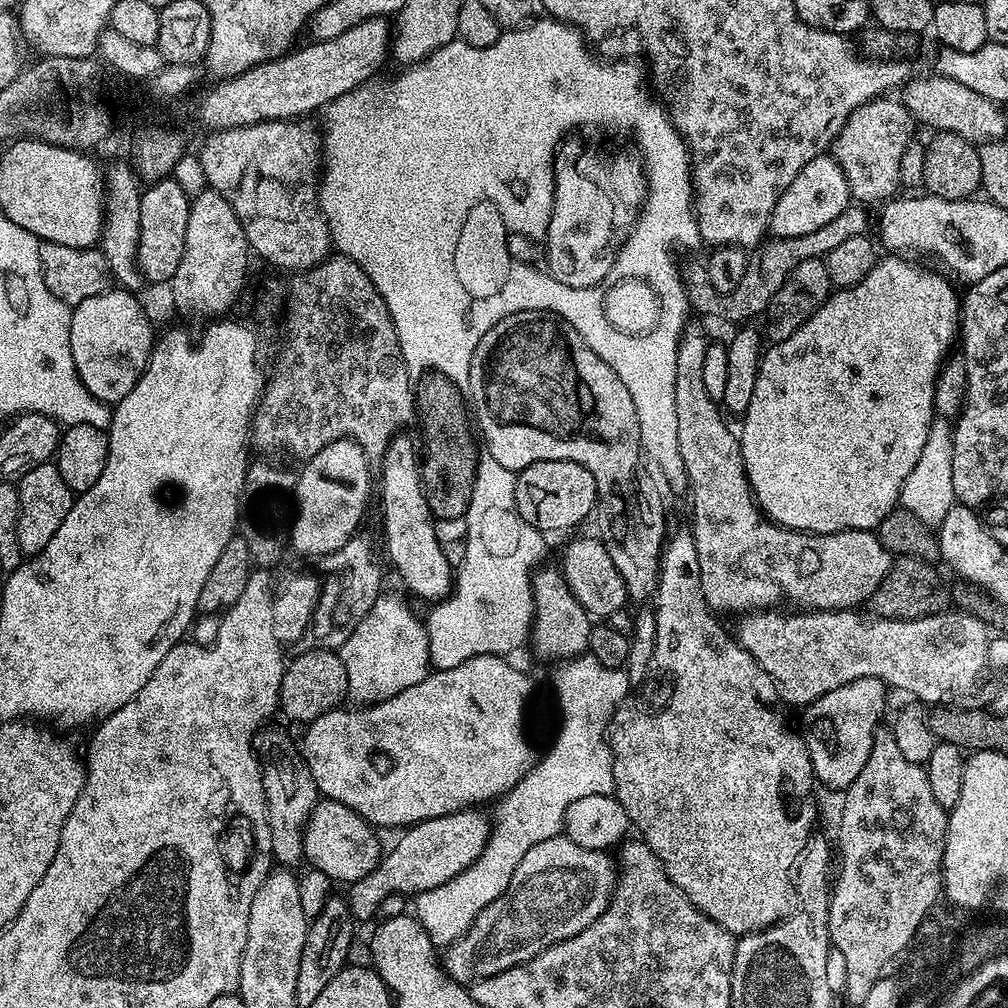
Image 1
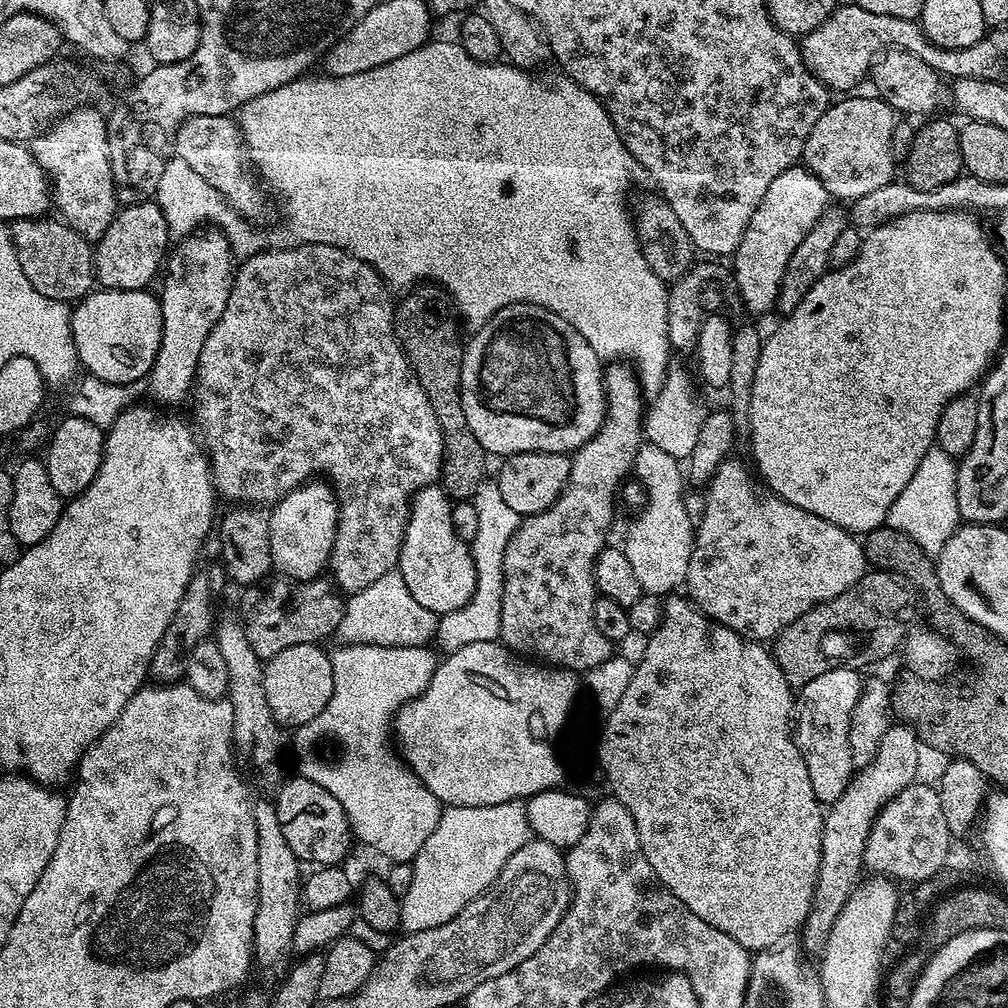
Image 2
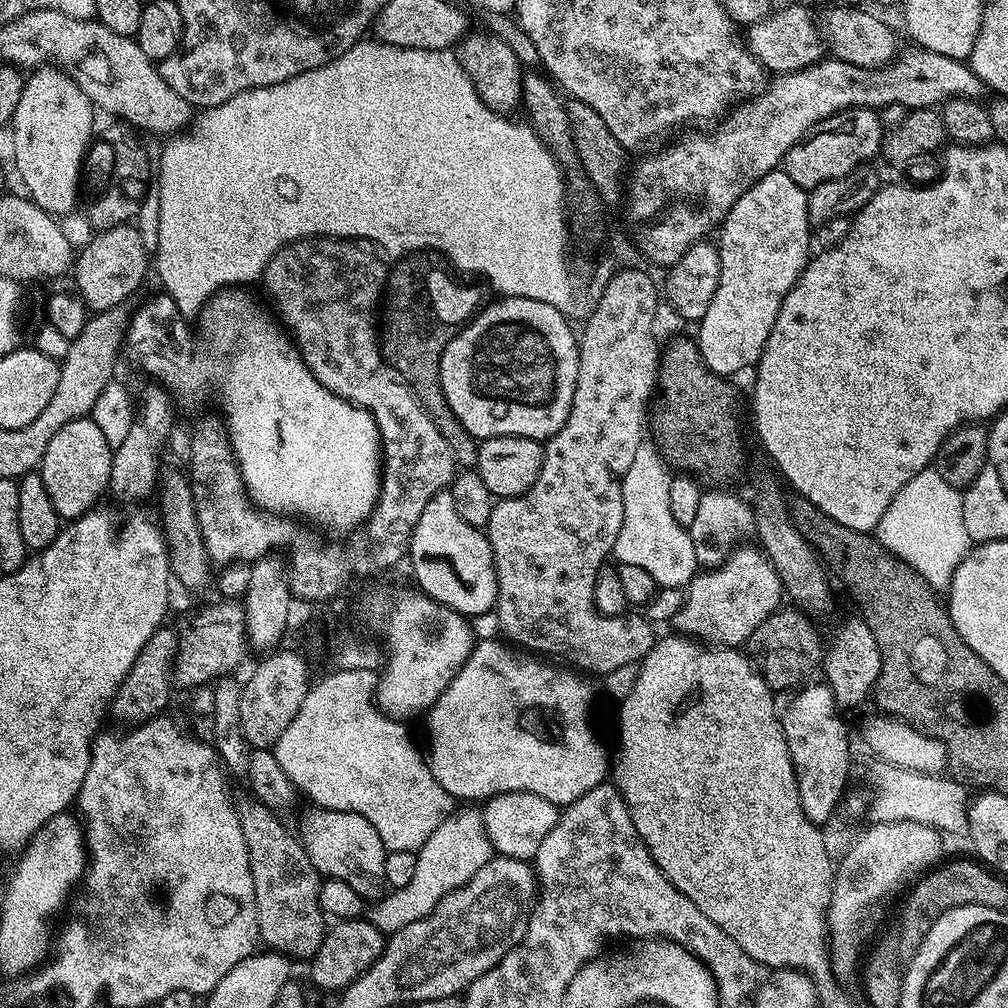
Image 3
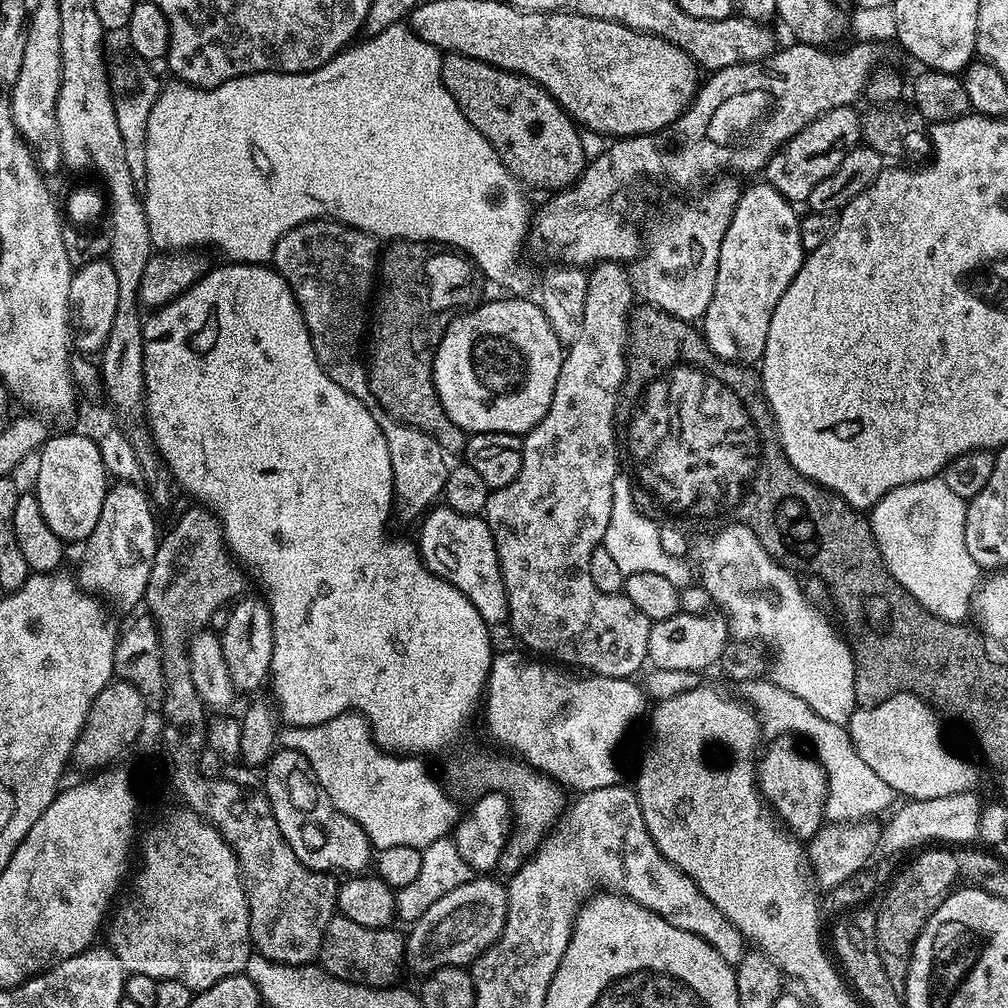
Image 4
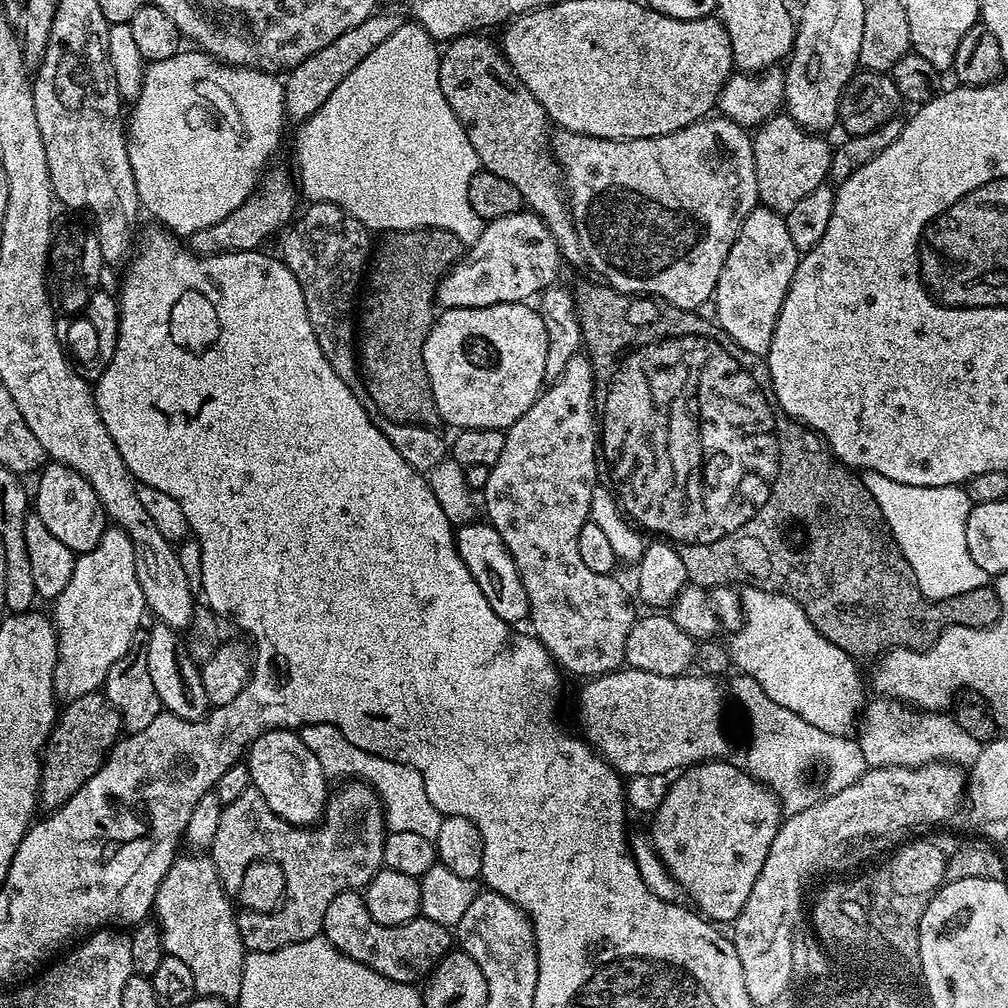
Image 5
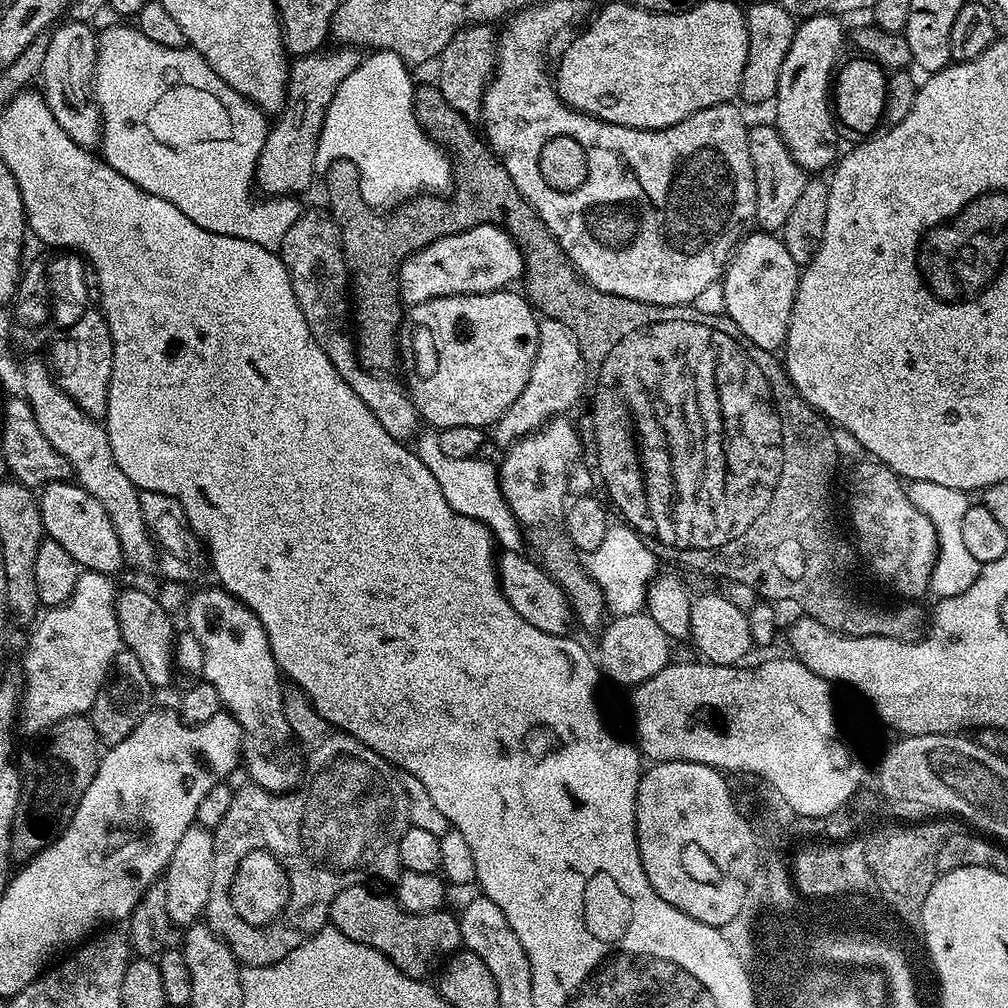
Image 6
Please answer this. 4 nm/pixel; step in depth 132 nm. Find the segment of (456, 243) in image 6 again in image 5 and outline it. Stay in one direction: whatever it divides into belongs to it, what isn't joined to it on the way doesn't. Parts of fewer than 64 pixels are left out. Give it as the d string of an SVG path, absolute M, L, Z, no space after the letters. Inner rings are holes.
M527 210L511 212L505 216L489 219L474 243L467 245L464 257L457 264L453 263L441 277L436 288L435 303L441 309L446 308L481 308L495 304L519 304L539 297L545 288L557 283L556 275L562 266L560 247L550 234L547 226L535 214Z

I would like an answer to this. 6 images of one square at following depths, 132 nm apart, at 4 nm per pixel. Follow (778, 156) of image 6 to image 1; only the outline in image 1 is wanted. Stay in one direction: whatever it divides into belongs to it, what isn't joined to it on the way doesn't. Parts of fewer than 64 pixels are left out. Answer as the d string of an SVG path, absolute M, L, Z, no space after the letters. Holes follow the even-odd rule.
M877 98L858 106L854 114L842 126L832 143L830 154L842 168L852 200L864 206L872 206L875 200L887 202L897 195L896 188L901 187L899 163L903 151L914 140L912 131L918 128L906 106L896 98Z

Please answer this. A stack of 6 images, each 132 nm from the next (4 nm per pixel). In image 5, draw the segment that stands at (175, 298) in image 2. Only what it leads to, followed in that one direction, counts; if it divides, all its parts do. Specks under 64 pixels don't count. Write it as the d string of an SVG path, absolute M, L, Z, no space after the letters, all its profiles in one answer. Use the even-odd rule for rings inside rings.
M105 527L94 550L79 553L74 574L66 590L54 601L56 616L56 669L54 690L67 702L82 694L103 689L110 666L130 650L137 639L136 631L146 617L142 586L138 586L136 555L130 538L122 529Z

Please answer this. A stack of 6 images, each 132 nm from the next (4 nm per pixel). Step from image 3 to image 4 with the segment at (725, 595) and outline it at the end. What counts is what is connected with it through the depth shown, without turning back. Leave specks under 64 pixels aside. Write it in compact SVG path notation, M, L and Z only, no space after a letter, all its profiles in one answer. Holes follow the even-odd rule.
M709 610L698 614L679 611L670 618L653 623L648 638L648 660L662 670L678 670L682 674L700 672L719 661L728 643L728 620L719 611Z

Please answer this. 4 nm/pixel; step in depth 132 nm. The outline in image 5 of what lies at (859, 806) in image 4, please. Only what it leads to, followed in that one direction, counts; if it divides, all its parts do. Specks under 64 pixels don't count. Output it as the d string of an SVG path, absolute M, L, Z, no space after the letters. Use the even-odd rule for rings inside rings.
M736 674L732 680L732 692L738 703L744 707L748 715L748 724L752 727L752 737L748 740L748 764L746 770L754 779L765 784L776 793L781 809L791 814L798 810L806 810L806 806L817 804L822 798L822 791L816 784L808 781L808 772L815 768L824 771L824 792L831 794L838 790L846 790L866 771L862 750L855 739L835 737L826 734L798 714L771 701L752 677Z

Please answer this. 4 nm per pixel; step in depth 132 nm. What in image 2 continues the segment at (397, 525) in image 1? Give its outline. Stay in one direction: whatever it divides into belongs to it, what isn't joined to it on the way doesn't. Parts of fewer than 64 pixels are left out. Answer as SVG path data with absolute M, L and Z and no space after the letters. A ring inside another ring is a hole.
M439 483L420 488L412 495L408 520L404 524L398 569L407 589L419 605L437 614L453 612L476 593L476 567L471 547L454 530L452 505L447 492Z

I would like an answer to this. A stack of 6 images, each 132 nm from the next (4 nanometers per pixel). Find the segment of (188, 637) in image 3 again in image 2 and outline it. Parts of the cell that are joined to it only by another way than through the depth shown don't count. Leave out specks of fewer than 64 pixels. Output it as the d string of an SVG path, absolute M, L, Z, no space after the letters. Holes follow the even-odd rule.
M317 578L314 580L306 580L303 582L280 582L284 584L268 584L269 582L261 582L259 584L250 584L243 589L244 592L240 596L240 600L244 604L248 604L248 620L246 616L246 627L248 630L248 645L254 650L254 654L258 654L261 662L267 662L270 658L274 658L274 654L278 654L278 650L286 650L286 646L302 646L303 644L320 644L328 635L335 633L342 622L345 597L338 591L335 583L328 578Z

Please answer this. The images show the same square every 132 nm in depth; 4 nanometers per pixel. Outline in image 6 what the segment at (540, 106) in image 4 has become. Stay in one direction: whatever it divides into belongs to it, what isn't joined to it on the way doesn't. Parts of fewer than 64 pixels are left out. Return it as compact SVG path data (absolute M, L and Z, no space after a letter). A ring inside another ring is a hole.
M478 23L459 28L438 58L438 65L440 64L438 87L442 98L446 98L446 102L450 102L450 106L454 106L458 114L467 118L479 117L484 91L496 67L497 35L491 32L492 30L489 25Z

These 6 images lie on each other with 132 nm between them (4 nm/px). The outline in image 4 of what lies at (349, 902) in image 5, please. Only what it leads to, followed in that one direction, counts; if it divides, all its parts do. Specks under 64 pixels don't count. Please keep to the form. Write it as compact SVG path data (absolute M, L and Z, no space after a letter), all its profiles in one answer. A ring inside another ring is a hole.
M339 914L333 915L332 921L326 926L320 955L318 957L319 967L329 972L334 978L345 980L351 984L361 984L367 988L387 988L397 983L396 975L400 968L405 967L404 941L405 937L395 932L395 927L371 928L370 926L358 926L358 922L350 922L350 918Z

